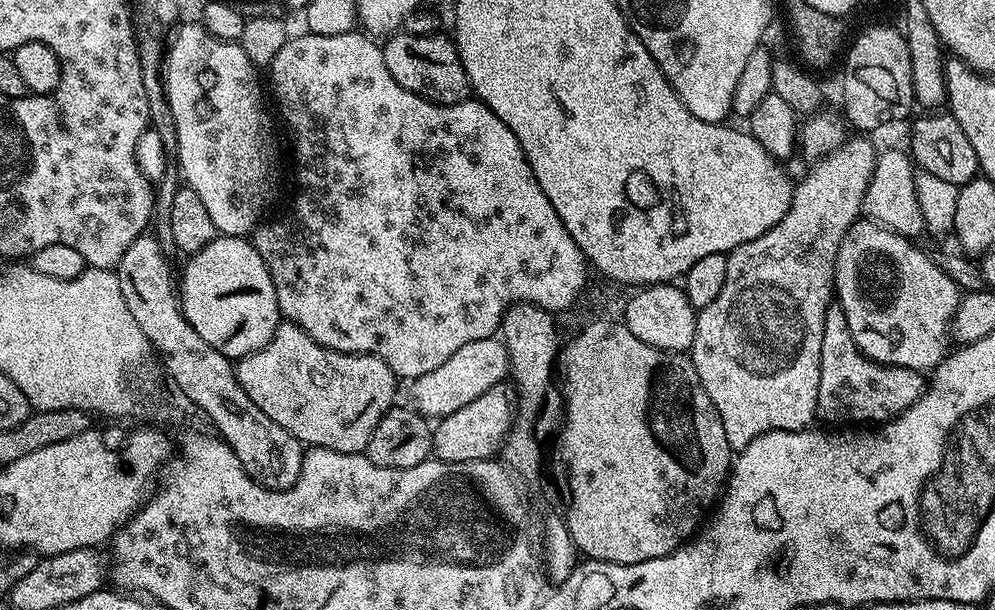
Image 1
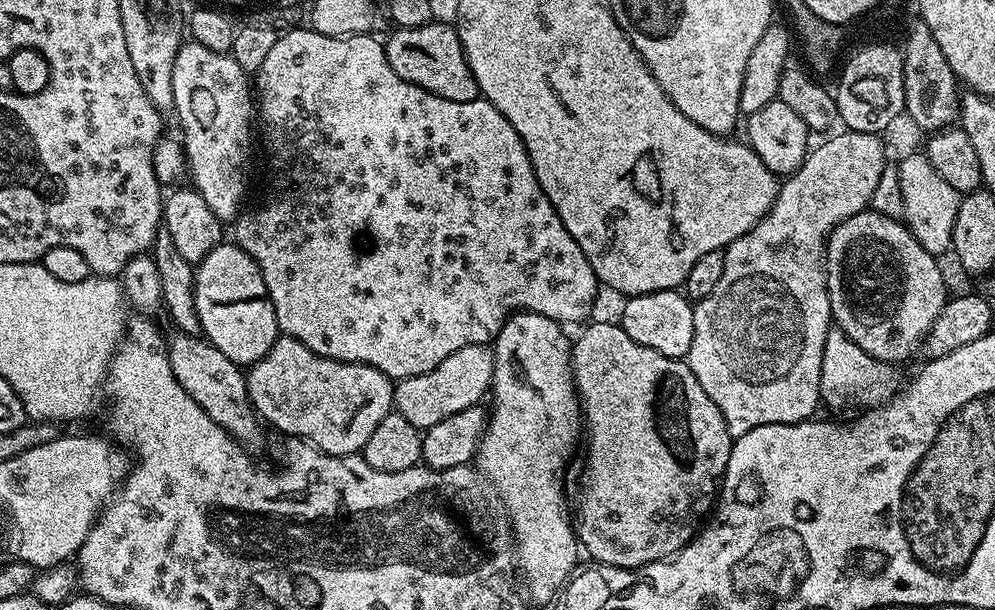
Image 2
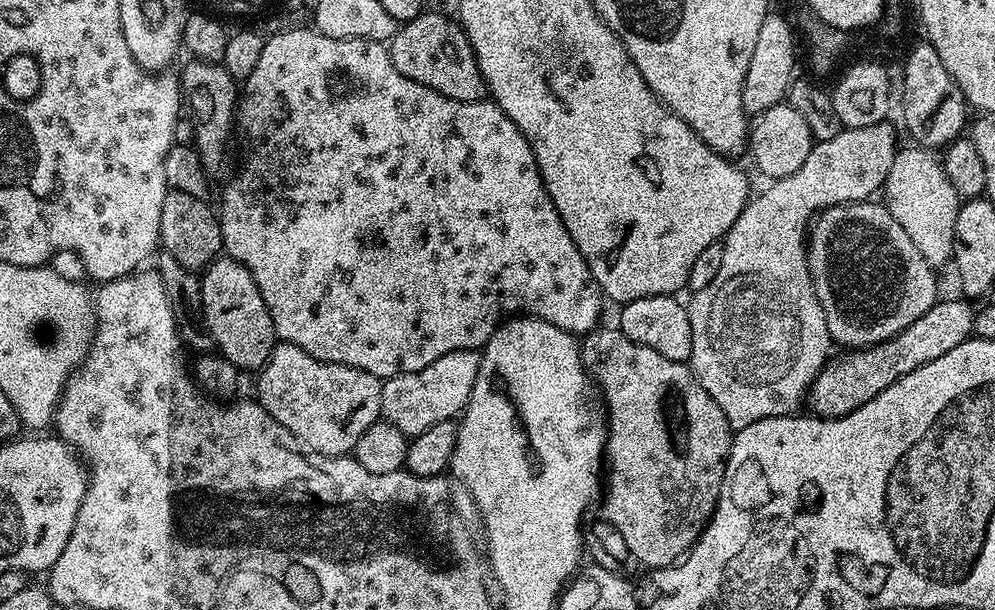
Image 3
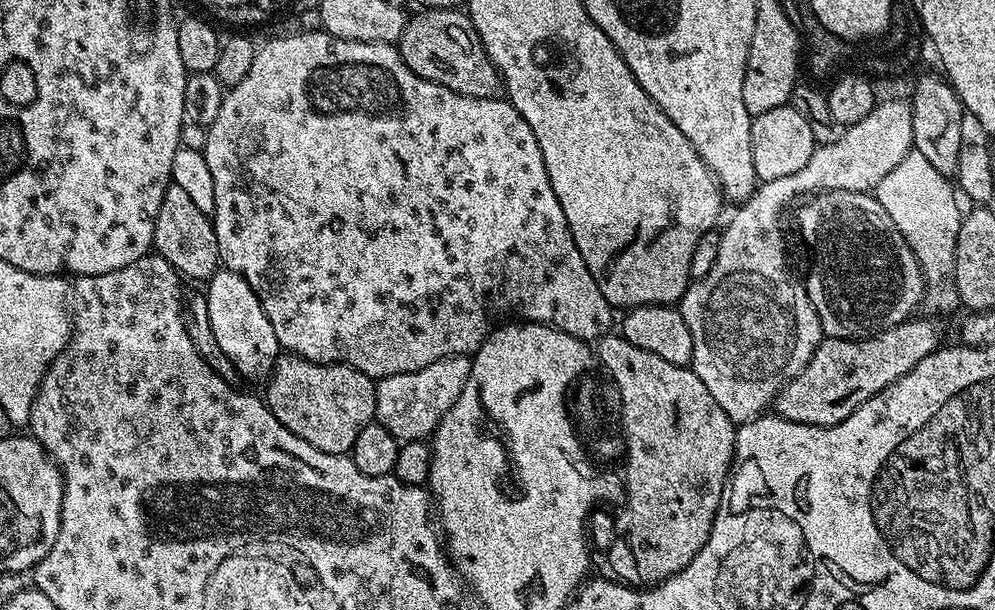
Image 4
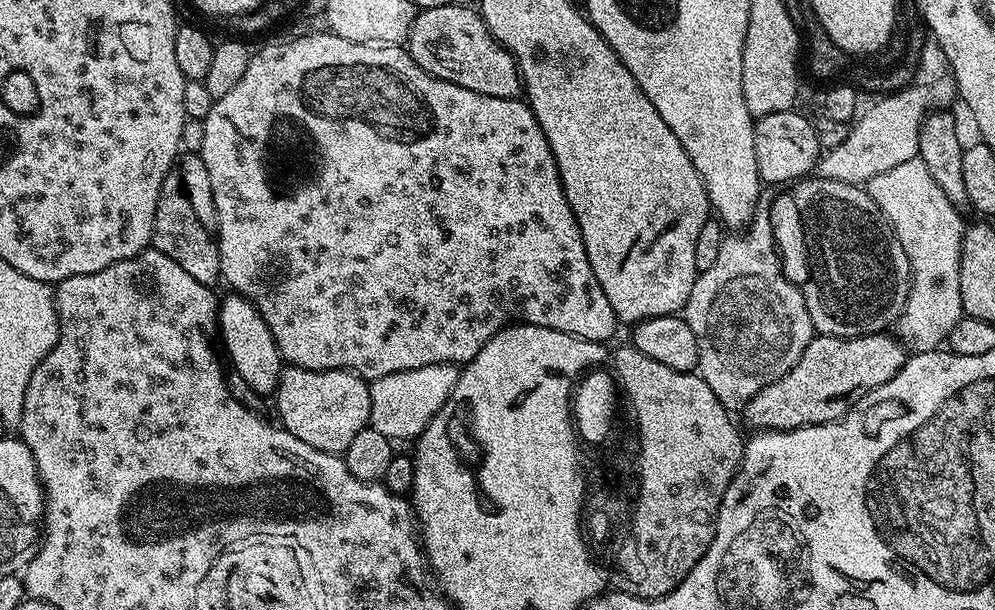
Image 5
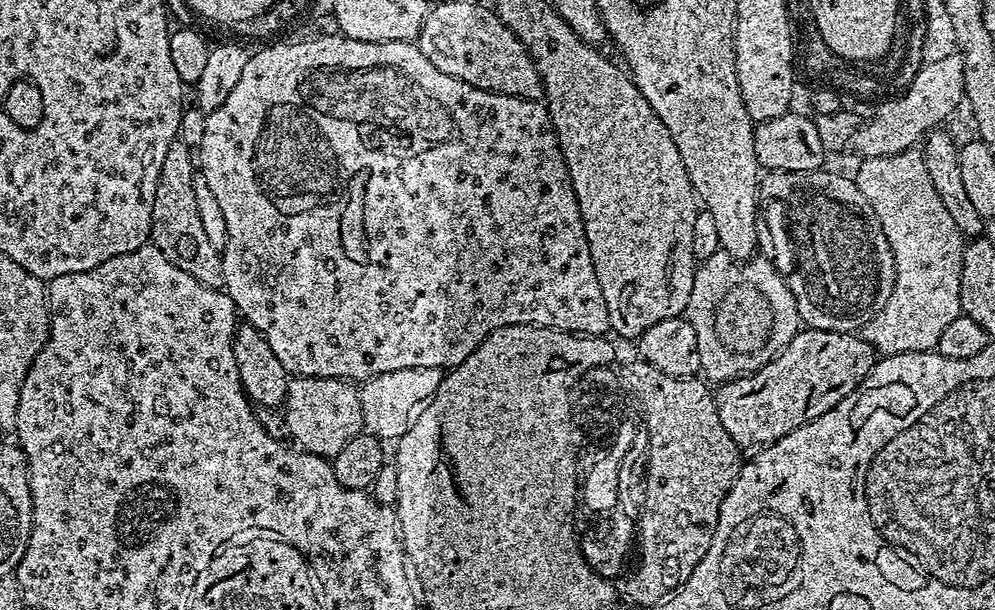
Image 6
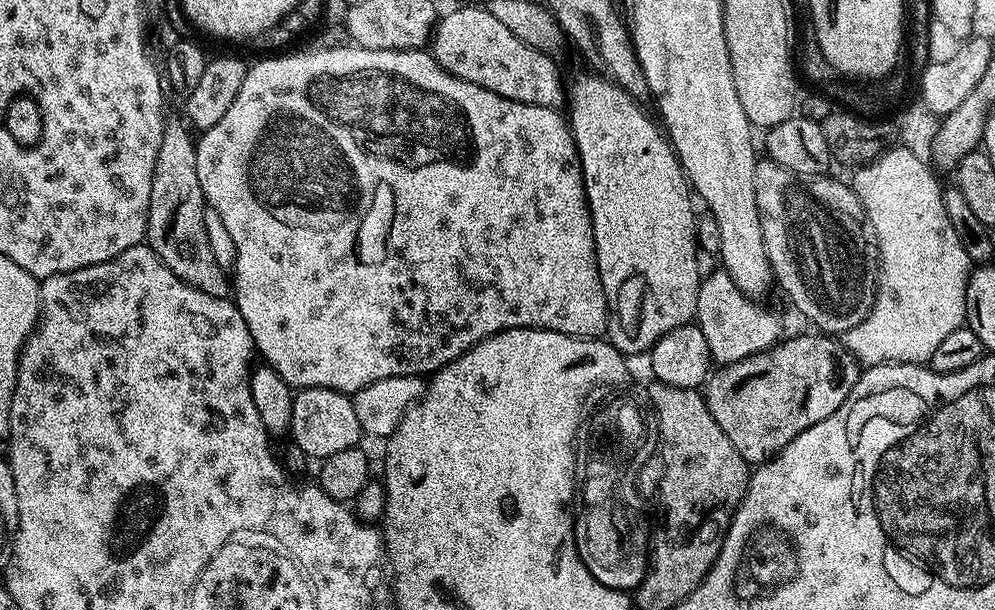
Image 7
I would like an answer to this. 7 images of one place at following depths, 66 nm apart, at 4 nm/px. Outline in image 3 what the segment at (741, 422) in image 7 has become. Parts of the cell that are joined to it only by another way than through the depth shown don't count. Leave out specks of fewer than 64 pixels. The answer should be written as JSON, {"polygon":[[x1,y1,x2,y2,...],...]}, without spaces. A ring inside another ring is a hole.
{"polygon":[[937,299,935,306,926,310,926,314,922,314,922,318,918,318,918,322,906,326,906,330,899,332,897,336,890,338,885,344,873,344,870,348,848,350,845,351,845,356,840,356,837,360,836,357,829,359,828,363,816,375,815,382,812,383,810,389,811,411,821,418,849,416,854,409,860,408,866,402,870,402,870,398,874,398,879,392,886,390,886,386,890,386,898,378,910,374,910,370,918,370,918,366,926,366,926,362,934,362,934,358,942,358,942,354,954,350,954,346,969,340,973,335,974,308,973,305,968,305,971,303,967,299,959,299]]}

